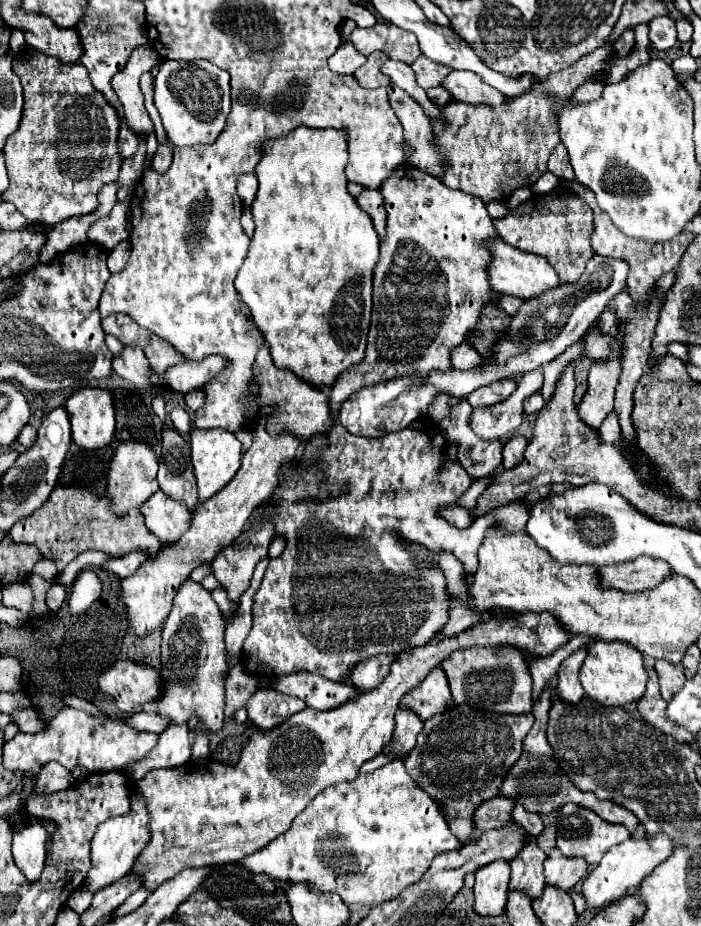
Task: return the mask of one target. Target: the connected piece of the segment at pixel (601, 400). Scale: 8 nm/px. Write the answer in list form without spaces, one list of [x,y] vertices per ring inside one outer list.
[[[615,334],[611,344],[611,356],[605,362],[591,364],[587,378],[589,386],[581,404],[577,406],[577,414],[581,416],[581,420],[585,420],[585,424],[589,424],[589,428],[593,428],[595,432],[599,430],[605,416],[613,412],[613,394],[619,382],[619,374],[621,374],[621,342],[619,334]]]

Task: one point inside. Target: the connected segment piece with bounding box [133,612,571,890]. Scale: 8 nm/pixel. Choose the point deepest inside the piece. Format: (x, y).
(204, 812)

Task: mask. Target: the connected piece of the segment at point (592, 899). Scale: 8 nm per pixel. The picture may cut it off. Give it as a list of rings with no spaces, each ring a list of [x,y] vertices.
[[[657,834],[657,836],[643,836],[643,838],[629,838],[617,846],[613,846],[601,860],[601,864],[585,878],[583,882],[583,894],[587,900],[587,908],[595,910],[595,908],[603,908],[609,902],[619,900],[621,896],[625,896],[627,892],[637,892],[641,880],[645,876],[649,876],[649,872],[653,872],[653,868],[657,868],[663,860],[667,860],[667,856],[673,852],[675,842],[667,836],[667,834]]]

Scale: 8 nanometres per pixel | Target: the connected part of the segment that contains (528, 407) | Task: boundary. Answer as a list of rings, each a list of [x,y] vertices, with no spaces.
[[[531,396],[525,400],[523,406],[525,406],[525,414],[537,414],[545,406],[545,400],[543,396]]]

